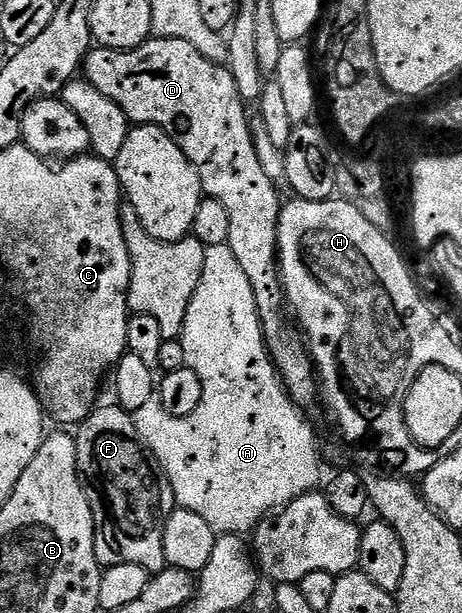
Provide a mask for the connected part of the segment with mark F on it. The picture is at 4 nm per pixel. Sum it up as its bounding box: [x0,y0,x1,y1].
[76,406,175,574]

